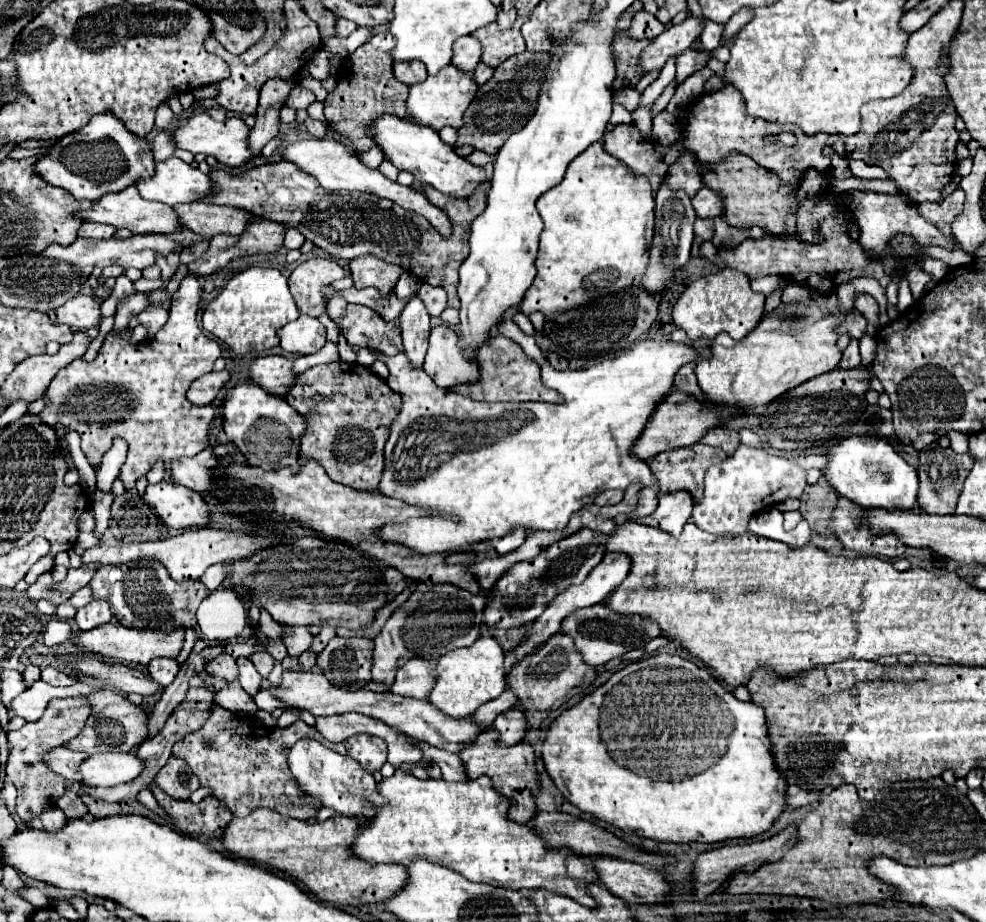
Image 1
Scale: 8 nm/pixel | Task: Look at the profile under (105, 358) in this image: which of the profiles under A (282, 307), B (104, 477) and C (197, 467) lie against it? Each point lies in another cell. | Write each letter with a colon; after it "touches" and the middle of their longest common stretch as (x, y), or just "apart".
A: touches (213, 337)
B: touches (111, 446)
C: touches (188, 455)

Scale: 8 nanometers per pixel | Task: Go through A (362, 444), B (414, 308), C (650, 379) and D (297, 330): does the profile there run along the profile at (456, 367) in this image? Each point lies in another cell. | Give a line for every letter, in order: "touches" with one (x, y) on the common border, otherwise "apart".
A: apart
B: touches (427, 347)
C: touches (432, 379)
D: apart

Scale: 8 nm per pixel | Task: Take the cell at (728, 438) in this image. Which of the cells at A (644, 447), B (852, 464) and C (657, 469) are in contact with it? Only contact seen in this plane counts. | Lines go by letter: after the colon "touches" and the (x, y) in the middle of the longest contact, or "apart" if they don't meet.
A: touches (709, 428)
B: apart
C: touches (714, 446)

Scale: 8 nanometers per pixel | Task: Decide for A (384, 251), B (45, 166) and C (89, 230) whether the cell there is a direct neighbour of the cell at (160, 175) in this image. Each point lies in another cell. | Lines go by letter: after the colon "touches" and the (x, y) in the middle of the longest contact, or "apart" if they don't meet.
A: touches (210, 187)
B: touches (146, 177)
C: apart

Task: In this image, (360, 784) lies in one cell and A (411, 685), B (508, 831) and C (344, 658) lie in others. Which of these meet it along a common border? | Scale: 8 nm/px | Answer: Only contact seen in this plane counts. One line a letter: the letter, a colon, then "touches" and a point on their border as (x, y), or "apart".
A: apart
B: touches (377, 806)
C: apart

